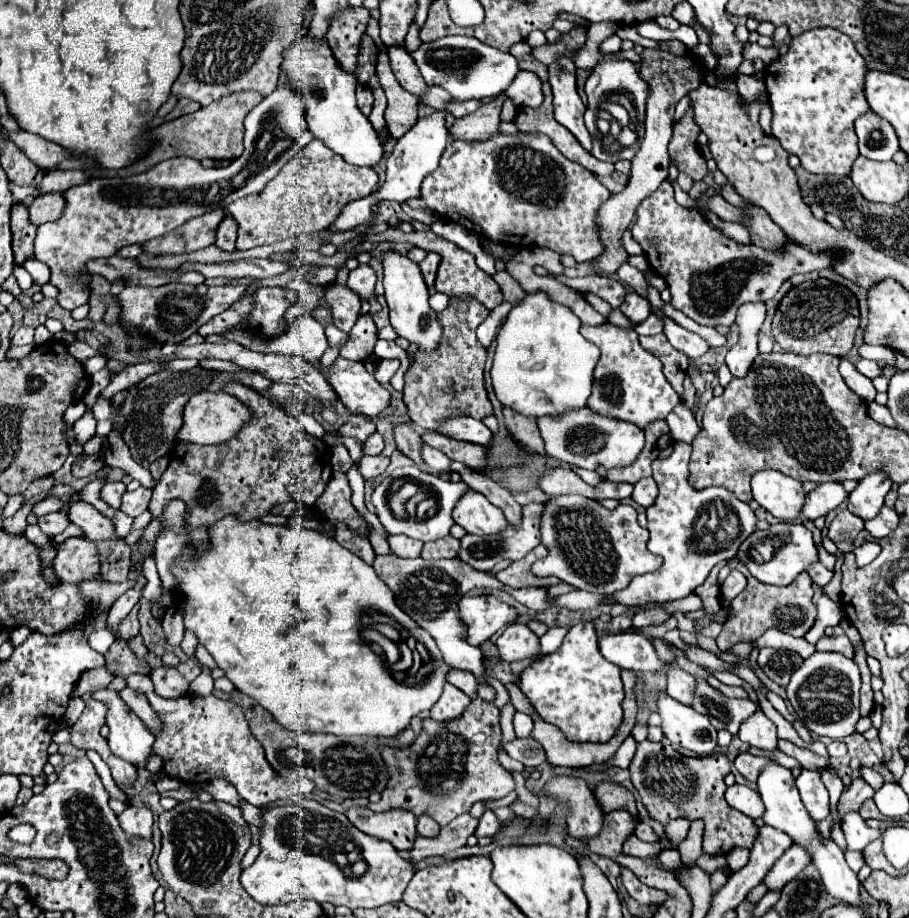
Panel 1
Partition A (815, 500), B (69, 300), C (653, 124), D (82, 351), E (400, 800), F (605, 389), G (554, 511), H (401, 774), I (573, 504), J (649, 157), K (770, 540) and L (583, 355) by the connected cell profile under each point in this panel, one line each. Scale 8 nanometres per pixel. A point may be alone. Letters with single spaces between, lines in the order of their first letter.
A
B
C J
D
E H
F
G I
K
L

